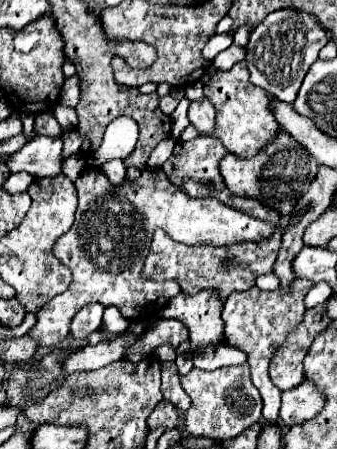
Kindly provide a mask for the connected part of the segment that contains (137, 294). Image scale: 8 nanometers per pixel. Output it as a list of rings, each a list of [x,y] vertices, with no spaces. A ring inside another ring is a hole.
[[[87,167],[75,181],[79,207],[73,227],[61,235],[53,245],[53,255],[73,271],[69,289],[47,303],[37,313],[37,323],[29,331],[31,339],[41,347],[55,347],[69,335],[73,315],[89,305],[113,305],[129,321],[135,319],[135,309],[147,315],[157,315],[169,299],[179,295],[179,283],[163,281],[153,283],[141,279],[143,261],[147,257],[153,231],[161,227],[173,241],[185,245],[211,245],[225,247],[245,241],[263,241],[277,231],[275,223],[255,219],[243,211],[227,207],[217,199],[191,199],[175,187],[161,169],[143,169],[141,177],[133,183],[113,187],[99,167]]]

